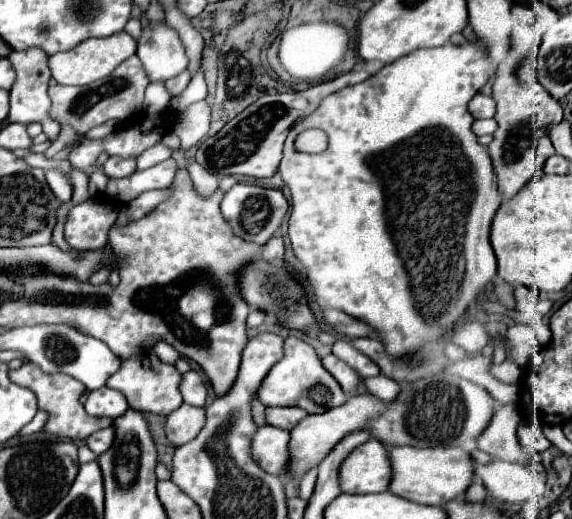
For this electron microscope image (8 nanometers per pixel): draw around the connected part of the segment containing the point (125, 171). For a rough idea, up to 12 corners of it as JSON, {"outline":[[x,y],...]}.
{"outline":[[110,157],[104,173],[110,179],[122,179],[136,171],[136,161]]}

